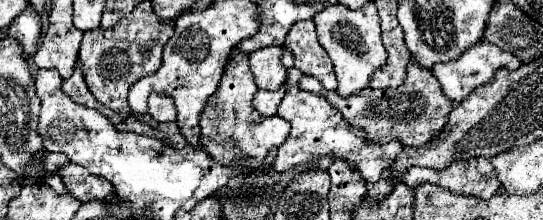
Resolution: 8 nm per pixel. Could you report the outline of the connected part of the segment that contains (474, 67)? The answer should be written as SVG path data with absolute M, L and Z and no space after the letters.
M480 40L476 42L472 48L468 48L462 56L458 56L456 60L452 62L446 62L446 64L436 64L436 68L432 68L432 74L438 78L440 86L442 86L442 92L450 98L450 100L456 100L456 102L462 102L464 96L468 96L468 92L472 92L472 88L480 86L480 84L486 84L488 80L492 80L492 76L496 74L498 68L508 68L508 70L516 70L520 66L520 58L510 54L510 52L504 52L502 48L496 48L494 44L488 44L488 40Z

